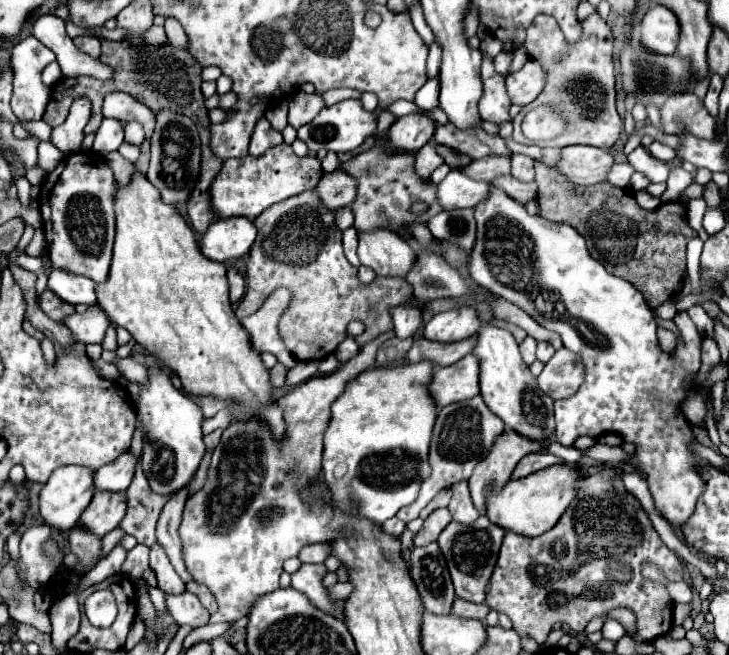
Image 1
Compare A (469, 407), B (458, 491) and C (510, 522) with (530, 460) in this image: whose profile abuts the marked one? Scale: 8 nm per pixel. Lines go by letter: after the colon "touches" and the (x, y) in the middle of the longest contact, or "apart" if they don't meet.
A: apart
B: apart
C: touches (539, 469)

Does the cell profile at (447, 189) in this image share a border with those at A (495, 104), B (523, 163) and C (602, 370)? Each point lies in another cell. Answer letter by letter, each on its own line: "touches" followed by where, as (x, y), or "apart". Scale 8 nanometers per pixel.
A: apart
B: apart
C: touches (485, 197)

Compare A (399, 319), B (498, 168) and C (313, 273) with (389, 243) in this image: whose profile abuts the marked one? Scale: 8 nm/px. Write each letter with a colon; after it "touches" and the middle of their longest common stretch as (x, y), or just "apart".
A: apart
B: apart
C: touches (392, 276)

